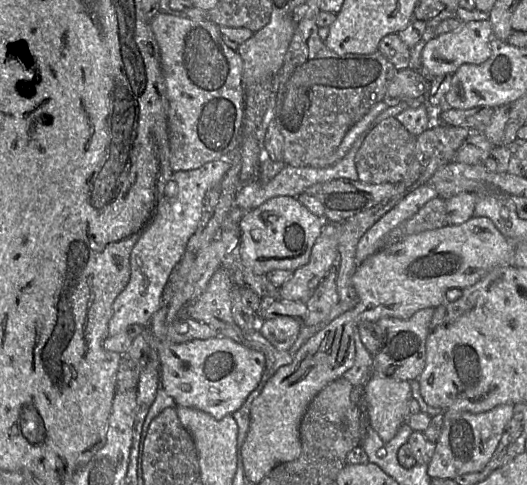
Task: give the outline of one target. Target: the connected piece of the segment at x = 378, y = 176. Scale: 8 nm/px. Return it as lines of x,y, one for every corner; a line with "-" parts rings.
396,118
384,119
367,133
355,156
358,180
367,184
400,182
409,170
417,137
412,135

